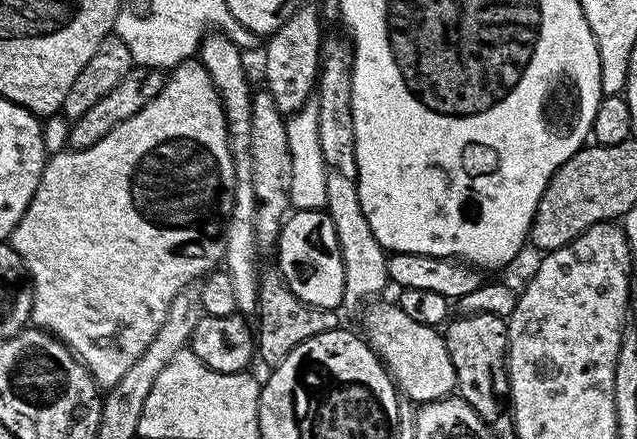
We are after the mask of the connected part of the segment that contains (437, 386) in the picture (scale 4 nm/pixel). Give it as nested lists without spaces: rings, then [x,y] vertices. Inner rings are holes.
[[[376,302],[365,314],[363,332],[400,393],[415,404],[448,397],[456,389],[457,377],[442,333],[436,327],[416,323],[396,303]]]

